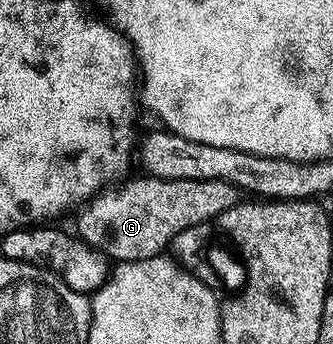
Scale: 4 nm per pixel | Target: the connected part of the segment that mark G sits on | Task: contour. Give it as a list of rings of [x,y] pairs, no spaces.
[[[146,175],[138,176],[133,178],[132,181],[124,180],[122,183],[112,184],[110,187],[96,193],[90,201],[86,202],[74,214],[74,216],[76,215],[75,229],[73,228],[74,236],[86,245],[92,245],[94,249],[100,249],[104,257],[115,263],[140,261],[141,259],[160,256],[175,240],[175,237],[181,235],[181,231],[185,231],[189,227],[214,222],[225,211],[229,211],[229,207],[239,204],[241,200],[240,190],[224,181],[157,179]]]

